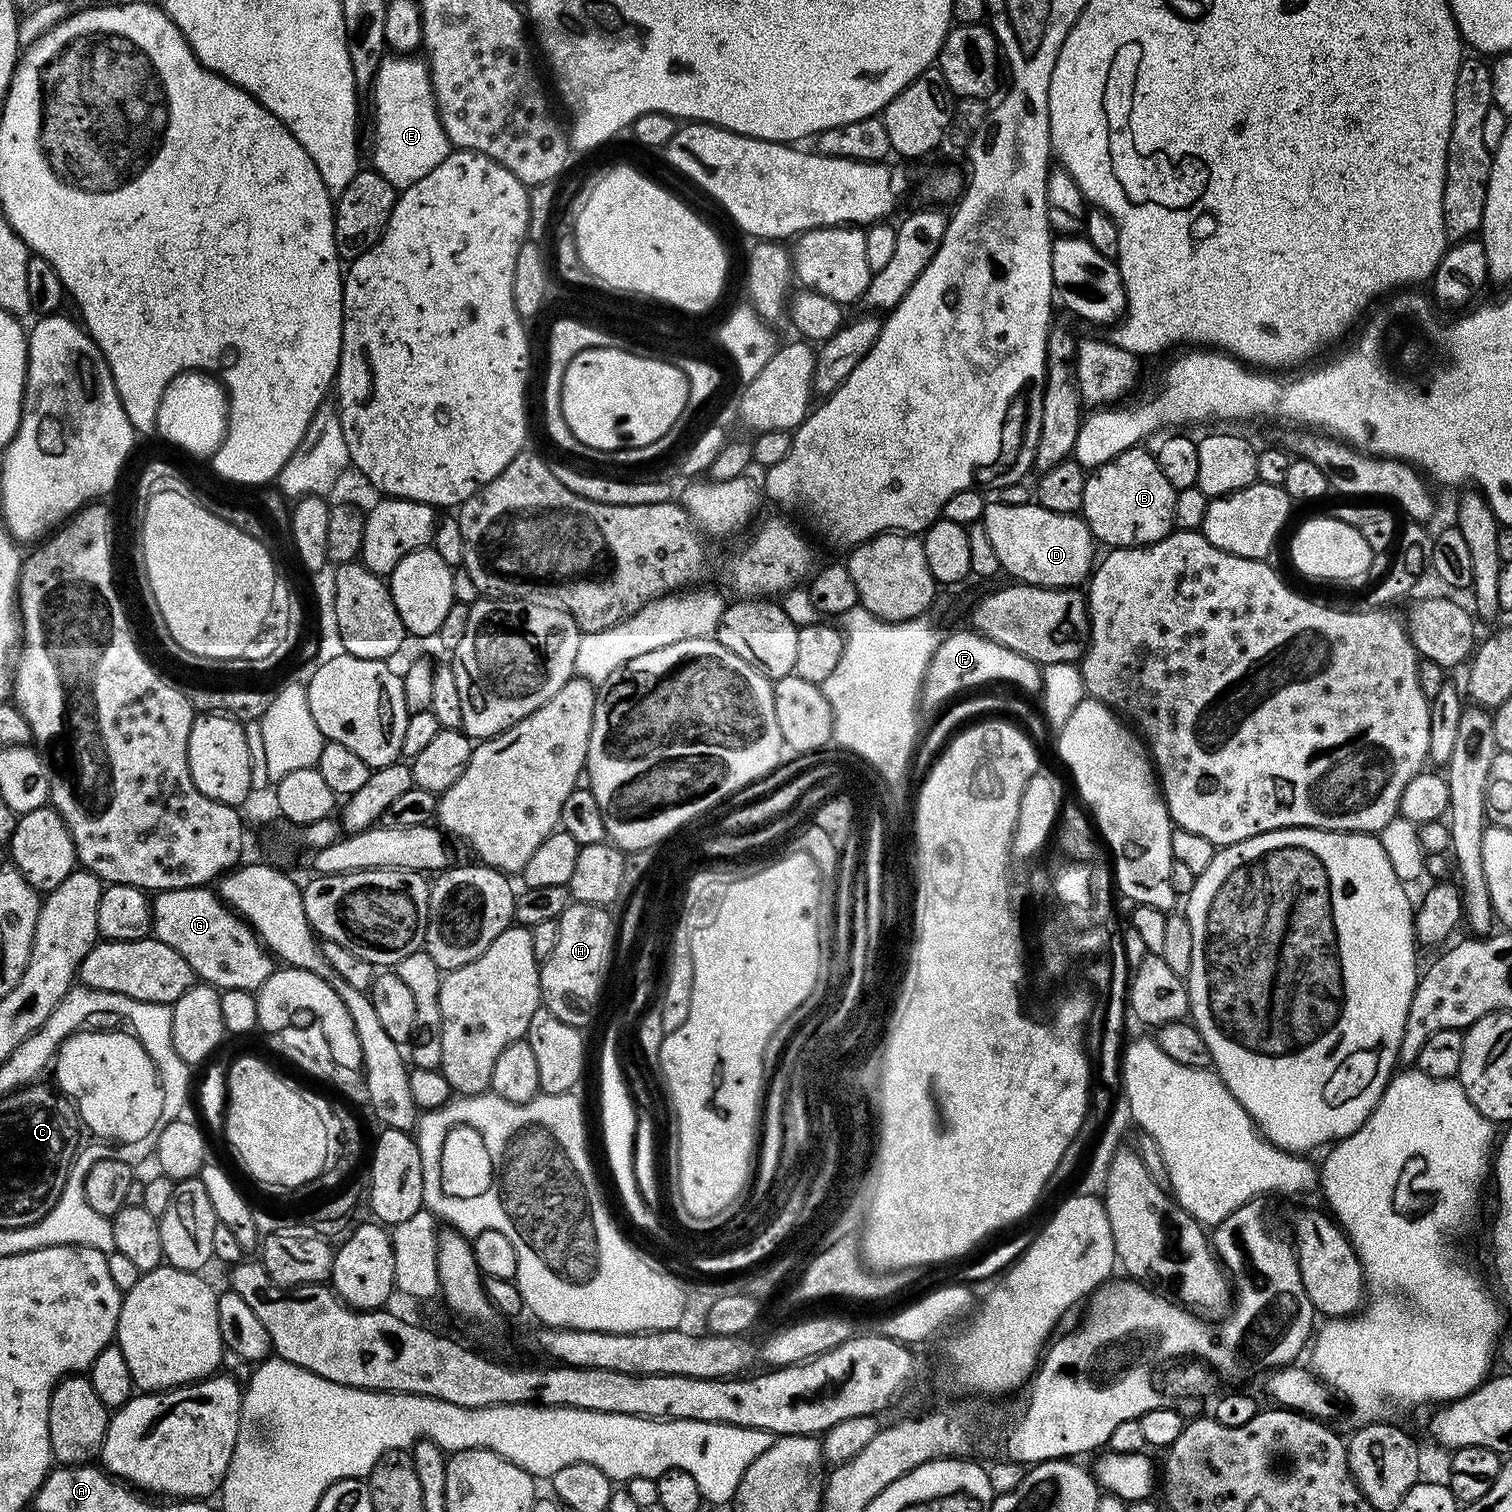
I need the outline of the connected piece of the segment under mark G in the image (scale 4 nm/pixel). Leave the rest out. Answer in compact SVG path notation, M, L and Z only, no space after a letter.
M200 886L204 888L168 888L165 892L160 892L157 896L151 897L152 902L152 936L157 940L166 942L166 946L170 946L170 950L178 950L178 954L182 954L182 958L186 958L186 962L190 962L190 966L195 970L197 977L203 983L211 984L213 988L217 990L223 990L229 988L230 990L246 990L250 993L255 993L259 988L264 985L266 978L270 978L270 974L274 970L274 957L267 948L260 942L260 937L256 935L256 932L252 929L252 925L243 920L242 917L236 915L215 891L212 892L211 887Z

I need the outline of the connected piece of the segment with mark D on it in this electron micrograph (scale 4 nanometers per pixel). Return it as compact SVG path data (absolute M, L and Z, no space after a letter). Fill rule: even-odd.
M988 502L984 506L982 523L986 530L986 538L990 538L990 546L994 546L994 554L998 554L1001 569L1005 573L1008 571L1013 581L1033 584L1039 588L1076 588L1083 585L1092 575L1094 567L1092 555L1095 554L1097 545L1083 515L1058 514L1054 510L1046 510L1035 502L1018 506Z

